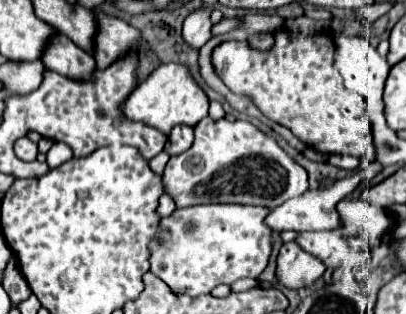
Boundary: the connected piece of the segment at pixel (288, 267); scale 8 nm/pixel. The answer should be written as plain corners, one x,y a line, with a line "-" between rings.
289,242
281,246
275,270
275,280
281,286
299,290
315,284
323,276
323,272
325,264
319,258
303,252
297,244

